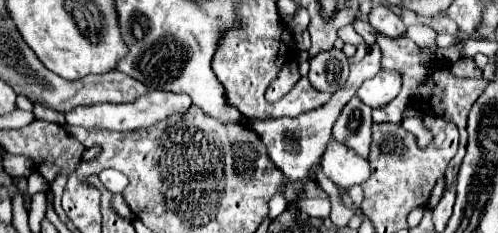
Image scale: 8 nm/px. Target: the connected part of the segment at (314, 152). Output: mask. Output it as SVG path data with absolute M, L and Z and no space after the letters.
M377 45L369 47L367 49L367 55L351 65L351 73L349 73L349 79L345 83L343 89L339 89L337 93L333 93L331 101L327 105L323 105L321 109L315 109L315 111L309 111L309 113L303 113L301 117L288 118L273 118L260 120L256 119L252 123L252 129L258 134L267 147L267 153L271 155L271 161L277 165L277 169L285 175L285 185L287 183L295 183L295 181L301 181L309 175L309 169L319 161L319 157L323 155L323 149L327 147L327 141L331 139L331 127L333 123L337 121L341 109L347 105L347 101L357 93L357 87L377 75L381 71L381 49Z

